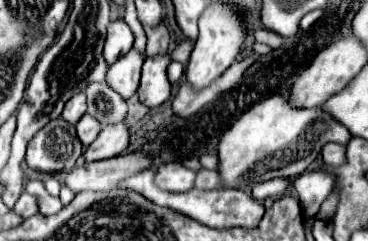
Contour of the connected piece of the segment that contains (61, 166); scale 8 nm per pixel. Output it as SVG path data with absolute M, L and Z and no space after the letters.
M52 119L28 143L26 163L40 173L68 173L82 155L76 127L64 119Z

